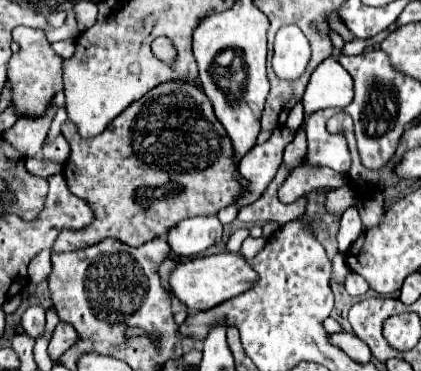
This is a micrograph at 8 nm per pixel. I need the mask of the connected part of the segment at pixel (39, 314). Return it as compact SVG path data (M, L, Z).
M30 305L24 313L22 313L22 327L24 327L24 333L30 335L30 337L38 337L45 332L45 309L40 305Z

